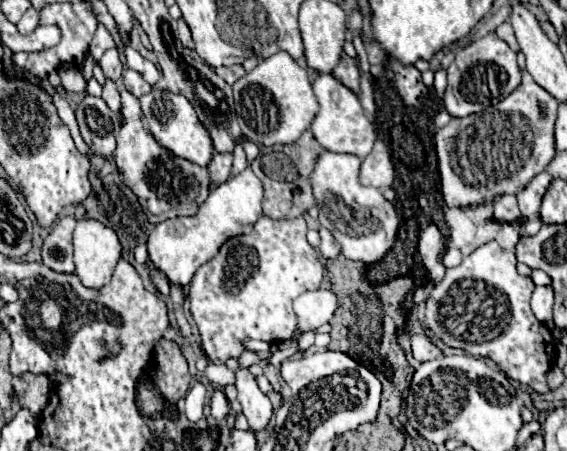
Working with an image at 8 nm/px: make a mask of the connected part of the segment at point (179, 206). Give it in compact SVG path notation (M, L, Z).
M122 90L120 98L120 132L116 136L118 146L114 150L114 160L120 170L122 184L132 190L132 194L146 210L150 222L154 224L174 218L174 214L194 216L208 194L214 190L210 178L206 176L206 168L196 168L196 164L178 158L164 146L160 146L156 138L148 132L148 128L144 128L144 114L138 98L134 98L128 90Z

